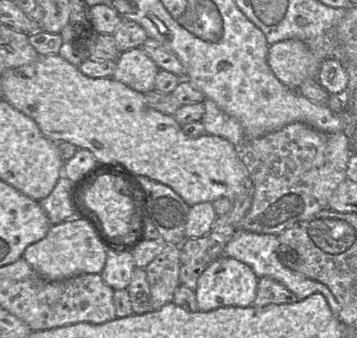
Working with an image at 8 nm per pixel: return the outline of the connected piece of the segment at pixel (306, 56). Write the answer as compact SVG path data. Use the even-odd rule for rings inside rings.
M287 39L269 46L267 62L276 78L292 90L297 90L307 79L316 79L322 61L315 58L310 49L299 40Z

